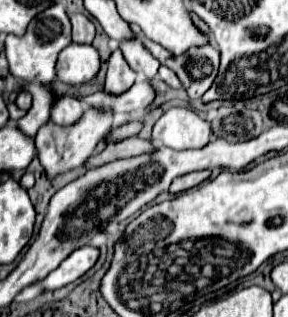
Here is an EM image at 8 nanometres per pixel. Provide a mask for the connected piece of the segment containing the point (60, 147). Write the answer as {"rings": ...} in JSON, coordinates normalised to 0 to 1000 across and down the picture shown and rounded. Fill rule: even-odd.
{"rings":[[[302,341],[288,366],[247,391],[247,397],[205,397],[191,385],[156,385],[128,423],[122,423],[122,467],[128,467],[128,498],[156,524],[156,543],[170,562],[233,543],[260,524],[281,524],[316,486],[337,448],[365,429],[365,416],[385,404],[392,360],[378,347],[337,347],[337,341]]]}

